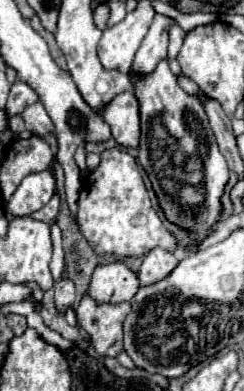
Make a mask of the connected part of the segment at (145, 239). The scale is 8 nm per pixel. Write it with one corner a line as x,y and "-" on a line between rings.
121,149
103,151
99,167
85,177
79,193
77,221
81,233
101,255
109,253
119,257
139,257
149,253
153,247
163,247
169,251
175,249
175,237
163,227
163,221
151,207
137,161

